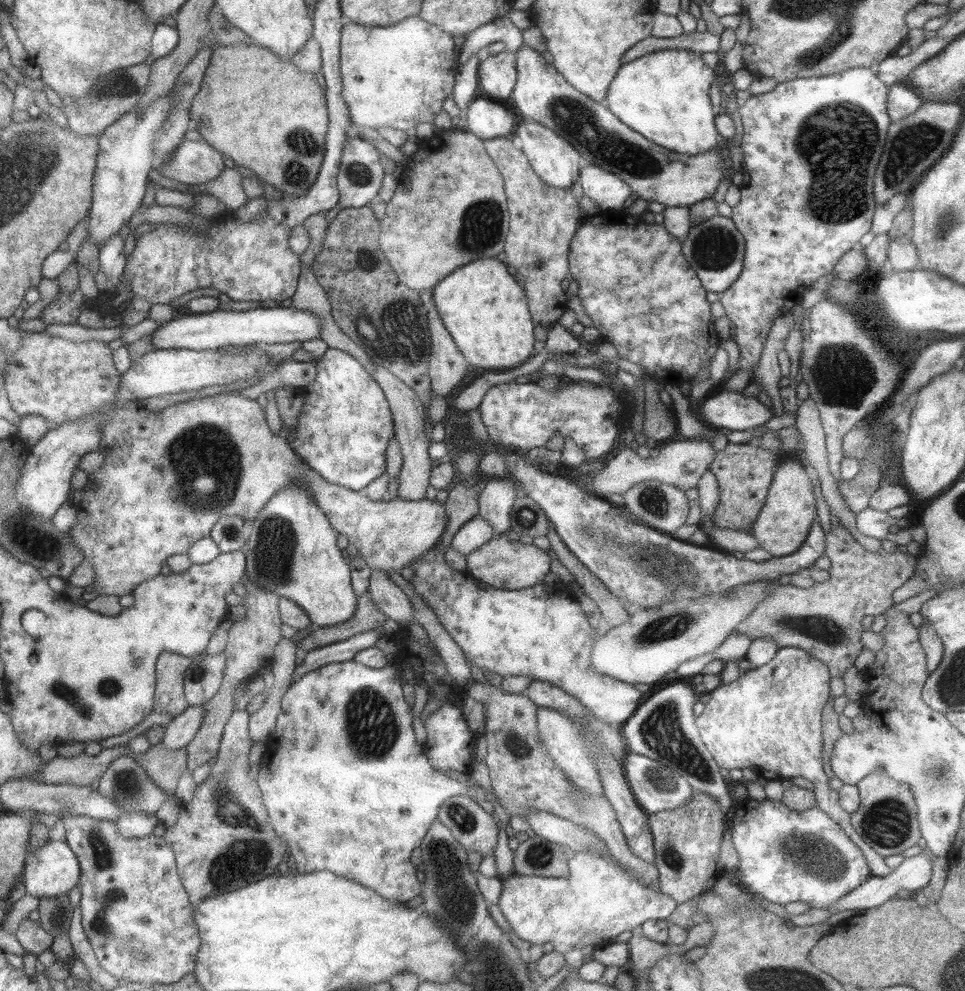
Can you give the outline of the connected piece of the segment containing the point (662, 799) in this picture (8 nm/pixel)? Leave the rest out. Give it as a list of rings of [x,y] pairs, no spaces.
[[[634,752],[625,756],[623,772],[630,785],[633,796],[638,804],[649,814],[670,810],[682,806],[691,799],[692,788],[688,781],[674,770],[662,765],[660,762]]]

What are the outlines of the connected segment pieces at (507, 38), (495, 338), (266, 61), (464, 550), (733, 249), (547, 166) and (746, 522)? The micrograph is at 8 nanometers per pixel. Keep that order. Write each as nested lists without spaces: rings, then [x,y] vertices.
[[[508,15],[500,16],[492,22],[479,26],[469,36],[460,48],[456,59],[460,66],[466,64],[469,58],[485,54],[485,49],[494,42],[504,42],[506,51],[517,53],[524,46],[523,32],[510,22]]]
[[[496,256],[477,258],[464,266],[456,267],[432,290],[432,303],[436,306],[444,326],[452,335],[454,342],[465,356],[471,368],[511,368],[520,366],[534,350],[534,327],[536,326],[529,311],[525,290],[516,282],[516,277],[508,272],[508,266]]]
[[[254,43],[214,48],[214,64],[208,66],[201,89],[189,108],[208,144],[230,156],[236,165],[252,170],[262,180],[282,193],[300,197],[317,181],[326,154],[325,142],[329,125],[327,100],[322,88],[310,72],[304,72],[282,60],[270,50]]]
[[[477,515],[458,530],[458,533],[452,539],[451,548],[467,557],[470,552],[484,546],[495,536],[494,528],[482,516]]]
[[[718,214],[691,227],[681,245],[684,256],[699,276],[702,287],[708,292],[724,293],[736,282],[744,268],[745,238],[730,217]]]
[[[524,120],[515,128],[514,139],[536,174],[539,174],[547,185],[570,188],[579,179],[580,169],[585,165],[585,159],[555,130],[539,122]]]
[[[728,443],[722,451],[716,452],[709,466],[718,481],[720,493],[720,504],[714,510],[714,527],[751,533],[772,485],[779,456],[779,452],[764,449],[756,443]]]

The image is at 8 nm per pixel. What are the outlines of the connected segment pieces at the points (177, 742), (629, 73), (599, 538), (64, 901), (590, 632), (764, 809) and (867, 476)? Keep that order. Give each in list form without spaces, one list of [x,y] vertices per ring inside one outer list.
[[[206,704],[200,706],[188,705],[184,712],[174,716],[171,723],[165,727],[165,735],[161,742],[163,747],[172,750],[188,746],[198,730],[200,730],[206,707]]]
[[[687,48],[658,50],[622,64],[608,88],[606,106],[624,124],[646,136],[647,140],[680,154],[696,156],[724,143],[721,134],[716,130],[717,116],[712,111],[710,101],[710,88],[715,81],[716,72],[704,64],[700,53],[692,52]]]
[[[518,452],[504,456],[511,478],[526,492],[526,496],[541,506],[550,525],[556,529],[558,537],[572,555],[598,577],[616,598],[630,604],[657,606],[660,598],[668,598],[672,602],[673,598],[684,601],[708,594],[715,596],[747,582],[810,570],[826,552],[827,537],[816,516],[809,536],[796,553],[760,563],[744,558],[738,560],[731,552],[701,548],[642,522],[630,522],[622,518],[614,504],[605,498],[591,495],[566,478],[540,471],[535,462],[526,461],[525,456],[518,455]]]
[[[66,893],[40,897],[38,909],[41,916],[39,924],[52,936],[56,937],[58,934],[69,930],[73,906]]]
[[[428,550],[416,562],[410,562],[414,578],[410,581],[427,605],[436,613],[444,630],[462,648],[469,664],[478,666],[488,675],[531,676],[533,680],[550,682],[577,698],[590,716],[606,724],[625,723],[640,706],[643,693],[633,684],[625,683],[598,672],[591,663],[592,649],[598,640],[597,630],[590,626],[577,598],[572,597],[565,583],[546,585],[543,582],[525,589],[498,589],[482,583],[466,571],[454,570],[442,550]]]
[[[749,798],[749,801],[739,807],[734,815],[730,815],[733,819],[730,821],[729,831],[740,855],[740,880],[752,895],[763,896],[776,904],[804,901],[812,908],[827,908],[873,875],[863,850],[817,805],[796,812],[788,808],[782,800],[772,801],[766,798],[764,803],[758,803]]]
[[[864,466],[859,473],[850,481],[836,481],[836,486],[846,500],[848,508],[858,514],[868,508],[870,497],[878,490],[881,480],[880,472],[874,468]]]

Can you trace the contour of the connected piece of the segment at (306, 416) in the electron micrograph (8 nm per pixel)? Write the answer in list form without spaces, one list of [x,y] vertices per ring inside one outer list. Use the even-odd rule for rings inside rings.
[[[328,348],[316,366],[314,382],[297,391],[305,396],[303,414],[300,415],[297,428],[288,431],[286,437],[293,444],[296,454],[320,474],[324,481],[362,492],[372,479],[387,470],[387,446],[395,434],[389,402],[377,380],[356,358],[343,350]]]

